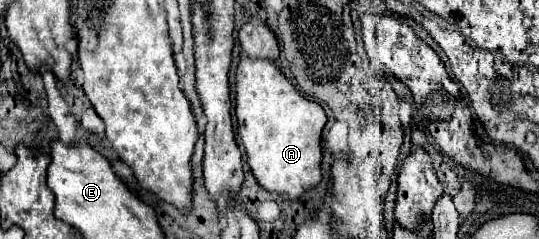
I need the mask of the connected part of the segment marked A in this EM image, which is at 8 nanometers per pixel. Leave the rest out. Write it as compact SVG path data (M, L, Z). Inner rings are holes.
M248 56L240 60L236 70L236 118L248 164L266 190L284 192L290 200L298 200L304 190L320 182L320 134L326 112L318 102L300 96L276 62Z

